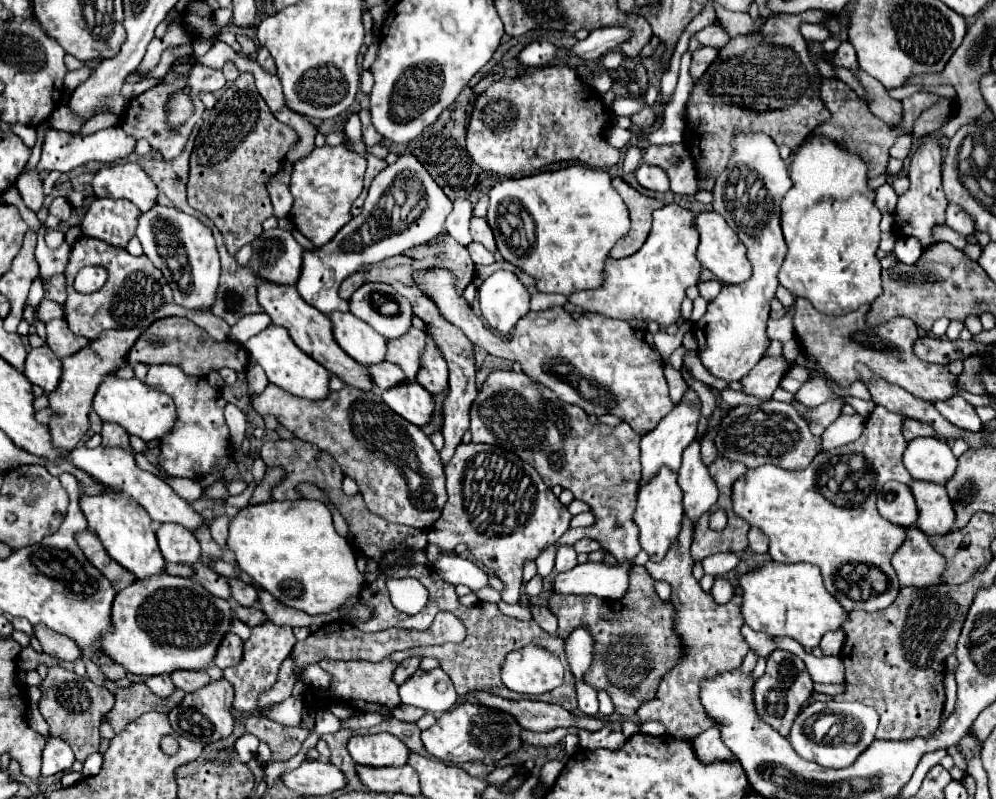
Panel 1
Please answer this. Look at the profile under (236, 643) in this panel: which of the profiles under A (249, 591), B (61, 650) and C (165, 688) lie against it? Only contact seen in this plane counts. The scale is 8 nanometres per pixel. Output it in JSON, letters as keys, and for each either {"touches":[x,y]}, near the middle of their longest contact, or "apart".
{"A":"apart","B":"apart","C":"apart"}

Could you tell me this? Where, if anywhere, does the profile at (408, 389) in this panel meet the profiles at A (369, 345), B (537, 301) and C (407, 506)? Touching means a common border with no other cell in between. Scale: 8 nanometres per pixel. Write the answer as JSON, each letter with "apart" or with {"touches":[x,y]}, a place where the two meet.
{"A":"apart","B":"apart","C":{"touches":[397,413]}}

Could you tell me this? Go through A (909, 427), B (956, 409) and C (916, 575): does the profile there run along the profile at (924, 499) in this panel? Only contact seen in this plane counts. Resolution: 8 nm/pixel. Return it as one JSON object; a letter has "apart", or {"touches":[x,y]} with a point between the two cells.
{"A":"apart","B":"apart","C":{"touches":[922,531]}}

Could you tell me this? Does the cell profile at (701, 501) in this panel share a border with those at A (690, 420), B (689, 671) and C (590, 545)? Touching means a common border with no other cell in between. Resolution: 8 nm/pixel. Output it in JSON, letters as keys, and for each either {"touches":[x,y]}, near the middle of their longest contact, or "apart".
{"A":{"touches":[683,451]},"B":{"touches":[690,520]},"C":"apart"}

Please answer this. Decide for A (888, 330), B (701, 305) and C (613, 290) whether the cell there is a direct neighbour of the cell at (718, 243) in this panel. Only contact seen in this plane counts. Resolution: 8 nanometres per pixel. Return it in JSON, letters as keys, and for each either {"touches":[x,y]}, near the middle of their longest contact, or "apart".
{"A":"apart","B":"apart","C":{"touches":[699,241]}}

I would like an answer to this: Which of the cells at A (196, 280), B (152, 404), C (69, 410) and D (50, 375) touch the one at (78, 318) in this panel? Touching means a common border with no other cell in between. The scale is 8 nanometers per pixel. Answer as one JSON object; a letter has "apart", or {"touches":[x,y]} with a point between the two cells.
{"A":{"touches":[170,286]},"B":"apart","C":{"touches":[116,329]},"D":"apart"}

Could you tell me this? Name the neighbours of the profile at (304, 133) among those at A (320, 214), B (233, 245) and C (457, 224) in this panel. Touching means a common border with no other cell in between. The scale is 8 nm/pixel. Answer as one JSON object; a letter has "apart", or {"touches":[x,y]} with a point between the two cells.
{"A":{"touches":[304,156]},"B":{"touches":[292,129]},"C":"apart"}

